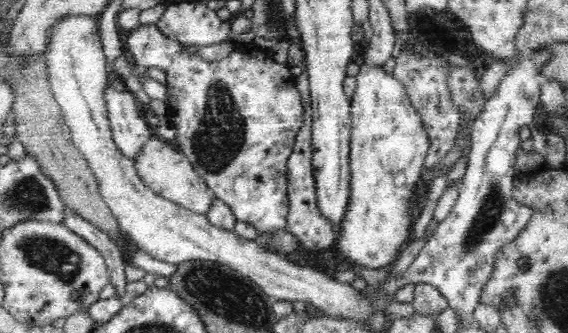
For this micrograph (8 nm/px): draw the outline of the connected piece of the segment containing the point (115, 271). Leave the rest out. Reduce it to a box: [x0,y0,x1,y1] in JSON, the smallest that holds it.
[63,210,128,297]

